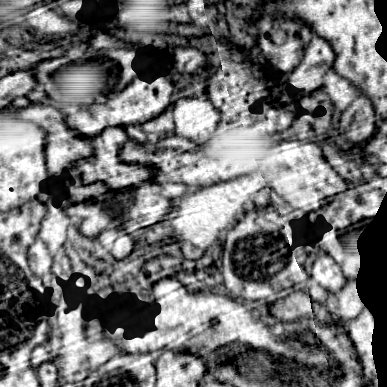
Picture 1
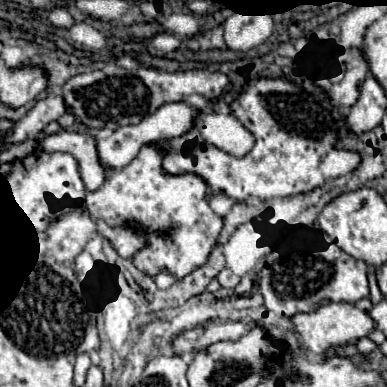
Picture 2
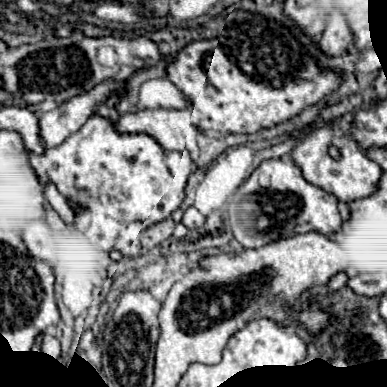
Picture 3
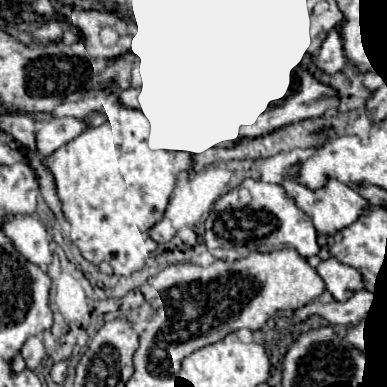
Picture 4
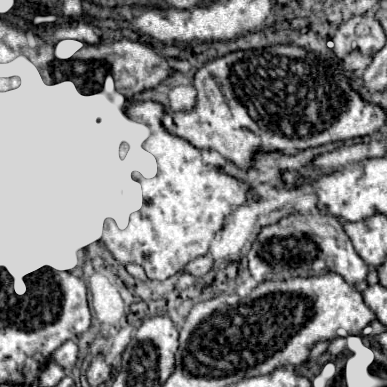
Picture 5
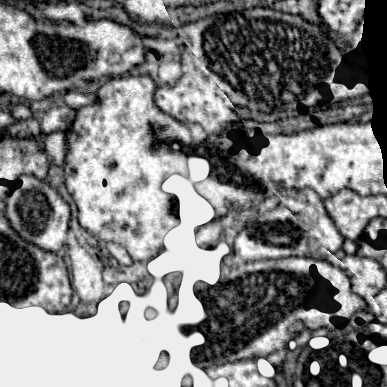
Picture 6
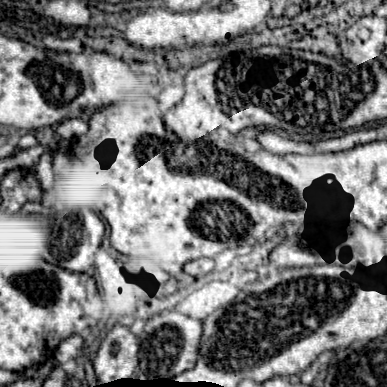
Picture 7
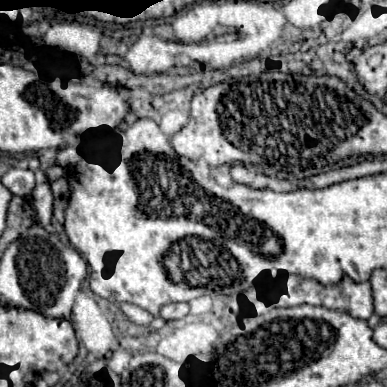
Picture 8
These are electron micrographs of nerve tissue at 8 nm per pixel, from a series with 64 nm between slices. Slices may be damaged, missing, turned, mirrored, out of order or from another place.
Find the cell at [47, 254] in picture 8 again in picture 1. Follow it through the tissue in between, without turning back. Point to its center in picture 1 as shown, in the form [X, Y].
[39, 261]

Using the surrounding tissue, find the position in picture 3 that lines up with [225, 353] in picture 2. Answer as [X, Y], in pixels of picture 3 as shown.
[194, 291]

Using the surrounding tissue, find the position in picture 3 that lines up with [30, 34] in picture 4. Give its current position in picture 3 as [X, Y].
[18, 32]

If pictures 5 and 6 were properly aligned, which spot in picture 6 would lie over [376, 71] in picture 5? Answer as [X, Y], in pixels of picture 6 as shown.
[352, 40]

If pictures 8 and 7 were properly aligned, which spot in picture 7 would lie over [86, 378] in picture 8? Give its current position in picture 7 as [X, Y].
[107, 337]

